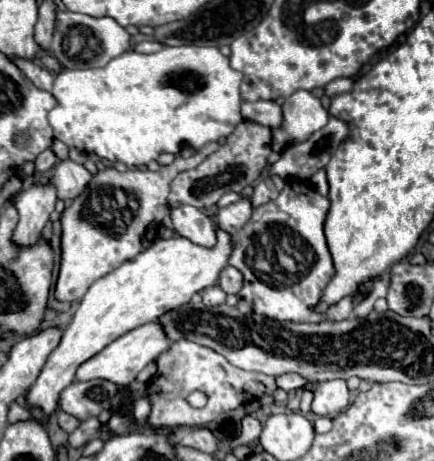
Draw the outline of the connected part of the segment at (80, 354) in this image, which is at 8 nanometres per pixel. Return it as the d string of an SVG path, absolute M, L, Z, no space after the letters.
M218 224L216 228L216 244L212 248L204 248L200 244L192 244L184 236L160 238L150 244L136 260L128 260L96 280L84 298L80 300L76 314L70 326L64 330L60 344L48 356L38 380L28 390L28 402L32 406L40 406L46 414L54 412L58 406L60 392L74 382L76 368L106 348L110 342L120 338L122 334L158 320L168 310L176 310L182 304L190 302L190 298L218 282L220 272L228 264L228 256L232 254L230 234L224 232Z

